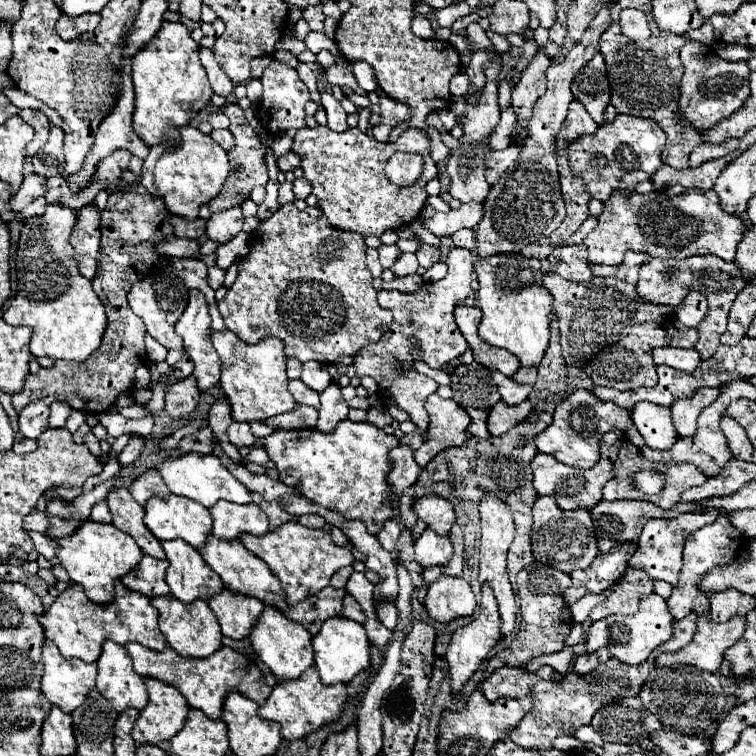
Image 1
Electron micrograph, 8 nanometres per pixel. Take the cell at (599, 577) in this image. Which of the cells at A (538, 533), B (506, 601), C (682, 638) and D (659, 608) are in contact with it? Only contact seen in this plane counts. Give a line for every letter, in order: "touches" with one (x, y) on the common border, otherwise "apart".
A: touches (586, 566)
B: apart
C: apart
D: apart

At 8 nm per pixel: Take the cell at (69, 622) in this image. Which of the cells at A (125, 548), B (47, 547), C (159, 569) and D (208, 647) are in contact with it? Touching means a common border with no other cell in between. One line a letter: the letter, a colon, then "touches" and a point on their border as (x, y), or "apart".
A: touches (91, 599)
B: apart
C: touches (133, 590)
D: touches (158, 622)

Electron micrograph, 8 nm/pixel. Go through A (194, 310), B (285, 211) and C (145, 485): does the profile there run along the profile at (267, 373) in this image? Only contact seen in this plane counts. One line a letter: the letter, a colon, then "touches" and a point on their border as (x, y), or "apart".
A: touches (218, 357)
B: touches (260, 340)
C: apart

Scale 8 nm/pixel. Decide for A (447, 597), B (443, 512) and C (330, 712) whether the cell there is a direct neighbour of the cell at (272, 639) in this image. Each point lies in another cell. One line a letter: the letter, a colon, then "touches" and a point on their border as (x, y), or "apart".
A: apart
B: apart
C: touches (295, 678)

